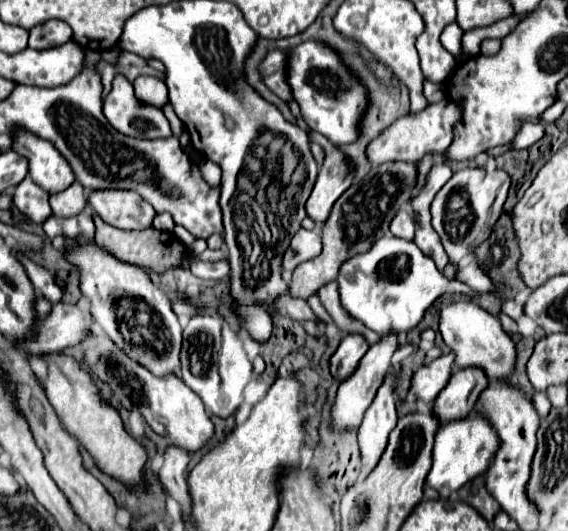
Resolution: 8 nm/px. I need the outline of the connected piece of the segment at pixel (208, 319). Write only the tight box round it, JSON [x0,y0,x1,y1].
[180,311,252,418]

